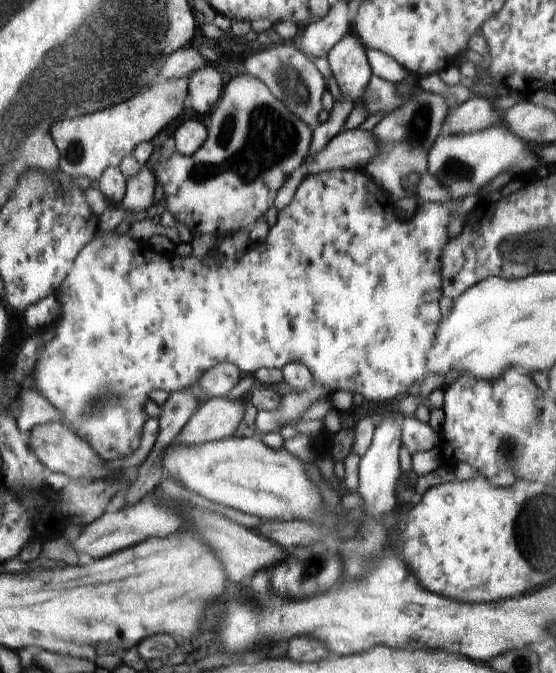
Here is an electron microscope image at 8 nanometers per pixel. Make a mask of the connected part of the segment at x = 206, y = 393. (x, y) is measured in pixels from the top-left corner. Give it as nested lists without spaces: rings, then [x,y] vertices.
[[[223,362],[209,368],[196,387],[202,392],[204,399],[212,396],[224,398],[243,376],[244,373],[235,364]]]

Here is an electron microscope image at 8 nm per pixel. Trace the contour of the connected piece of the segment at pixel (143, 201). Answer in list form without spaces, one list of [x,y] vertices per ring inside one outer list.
[[[142,164],[139,171],[127,179],[127,187],[122,201],[122,208],[134,212],[147,209],[154,200],[154,188],[156,178],[145,164]]]

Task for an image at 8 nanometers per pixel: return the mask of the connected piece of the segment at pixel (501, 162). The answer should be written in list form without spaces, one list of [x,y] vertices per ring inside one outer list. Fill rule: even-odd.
[[[500,124],[484,132],[471,135],[440,134],[434,146],[427,153],[427,172],[438,179],[440,186],[446,189],[451,200],[461,199],[468,195],[477,195],[482,186],[495,178],[503,170],[512,166],[514,172],[530,170],[536,166],[536,160],[524,148],[522,137],[516,136]]]

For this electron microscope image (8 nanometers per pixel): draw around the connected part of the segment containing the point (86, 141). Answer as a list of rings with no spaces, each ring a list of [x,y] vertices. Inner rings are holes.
[[[189,77],[162,80],[134,100],[121,102],[100,114],[86,114],[54,123],[53,140],[61,155],[59,170],[76,179],[86,176],[95,185],[110,167],[120,167],[121,160],[132,154],[137,144],[151,141],[172,120],[176,120],[187,105]]]

